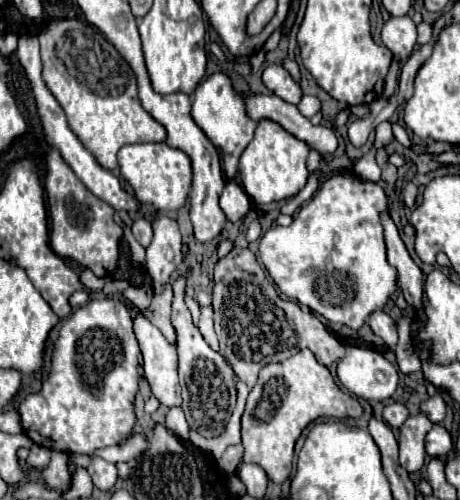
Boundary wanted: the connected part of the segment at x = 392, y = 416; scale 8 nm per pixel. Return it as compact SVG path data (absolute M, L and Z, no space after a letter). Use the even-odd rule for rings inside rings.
M390 402L384 408L384 420L394 428L400 428L406 418L408 418L408 408L404 404L400 404L400 402Z

